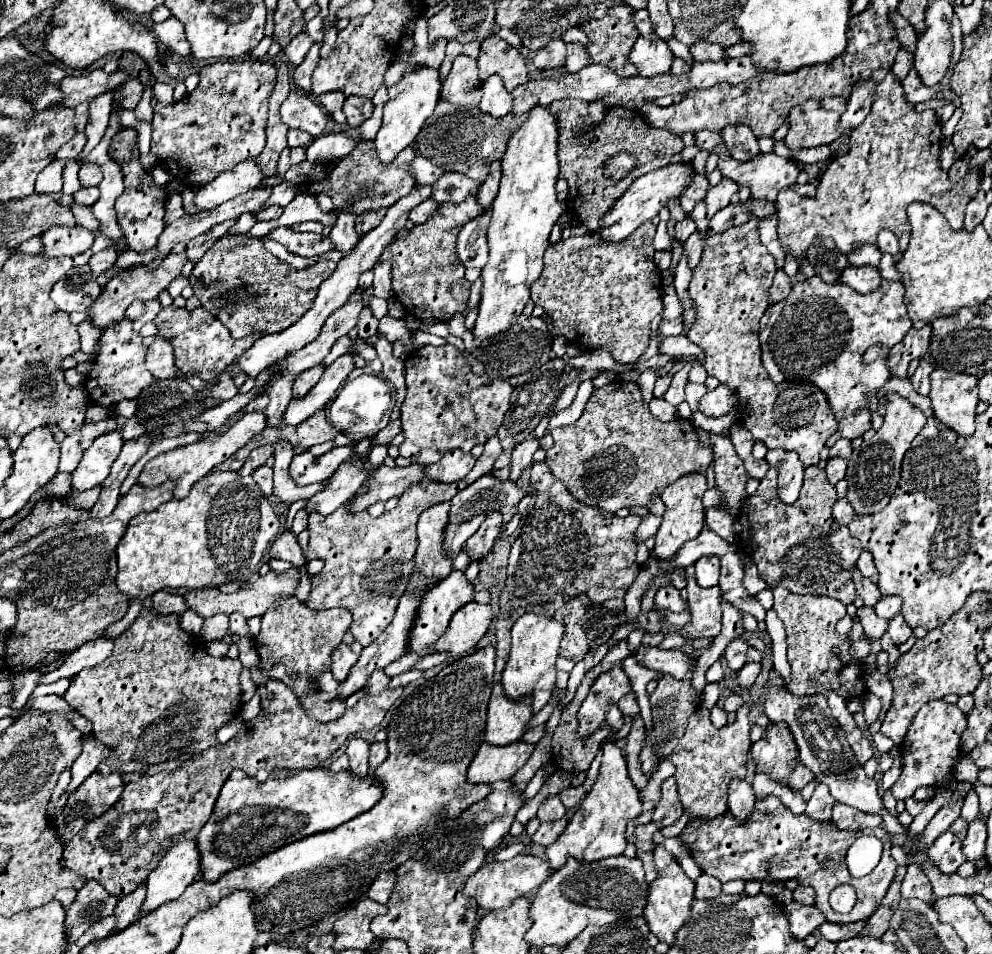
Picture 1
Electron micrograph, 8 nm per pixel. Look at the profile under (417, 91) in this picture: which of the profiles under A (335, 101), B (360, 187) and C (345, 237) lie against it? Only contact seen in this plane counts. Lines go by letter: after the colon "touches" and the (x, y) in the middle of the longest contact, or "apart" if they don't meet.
A: apart
B: touches (394, 157)
C: apart

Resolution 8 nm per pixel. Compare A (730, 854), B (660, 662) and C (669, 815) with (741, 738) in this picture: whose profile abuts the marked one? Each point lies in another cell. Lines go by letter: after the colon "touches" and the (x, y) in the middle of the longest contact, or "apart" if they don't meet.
A: touches (710, 819)
B: apart
C: touches (678, 793)

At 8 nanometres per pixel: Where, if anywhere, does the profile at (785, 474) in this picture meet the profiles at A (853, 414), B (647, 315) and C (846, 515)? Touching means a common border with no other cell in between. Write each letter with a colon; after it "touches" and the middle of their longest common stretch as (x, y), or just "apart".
A: apart
B: apart
C: apart

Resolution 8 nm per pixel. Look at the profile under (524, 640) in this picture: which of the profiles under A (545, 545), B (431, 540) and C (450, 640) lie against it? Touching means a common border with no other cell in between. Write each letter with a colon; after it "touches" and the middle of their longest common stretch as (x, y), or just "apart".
A: touches (516, 620)
B: apart
C: apart

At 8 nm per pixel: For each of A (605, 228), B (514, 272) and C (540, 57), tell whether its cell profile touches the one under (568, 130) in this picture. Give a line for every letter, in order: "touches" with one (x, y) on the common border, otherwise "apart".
A: touches (626, 190)
B: touches (557, 139)
C: apart

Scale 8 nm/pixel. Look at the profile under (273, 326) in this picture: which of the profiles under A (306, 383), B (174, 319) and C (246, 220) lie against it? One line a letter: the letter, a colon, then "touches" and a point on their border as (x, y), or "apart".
A: apart
B: touches (226, 327)
C: touches (238, 231)

